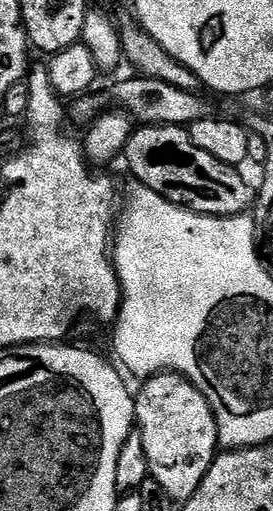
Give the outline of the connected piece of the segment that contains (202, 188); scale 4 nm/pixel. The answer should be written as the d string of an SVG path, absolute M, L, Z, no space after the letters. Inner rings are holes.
M165 124L137 127L130 142L124 147L122 160L128 163L129 170L137 176L135 179L154 190L154 194L166 198L179 208L199 212L201 216L243 216L252 204L252 188L248 185L247 178L240 173L241 169L226 162L218 162L218 158L214 158L214 154L206 154L206 150L198 150L187 127Z

